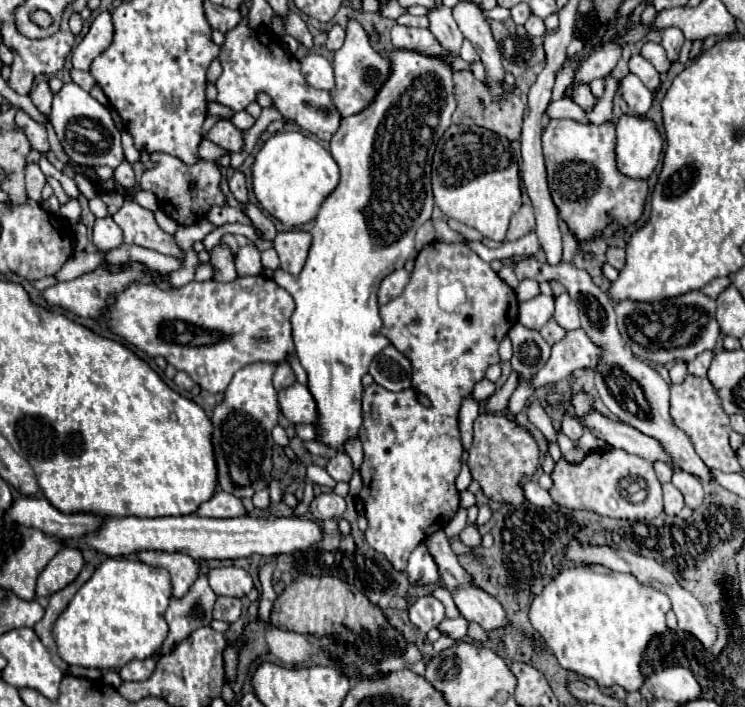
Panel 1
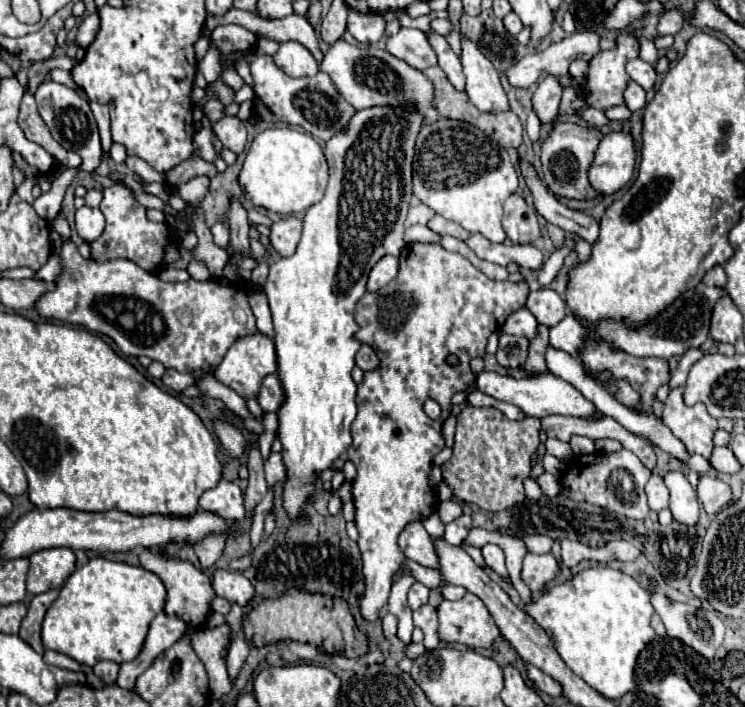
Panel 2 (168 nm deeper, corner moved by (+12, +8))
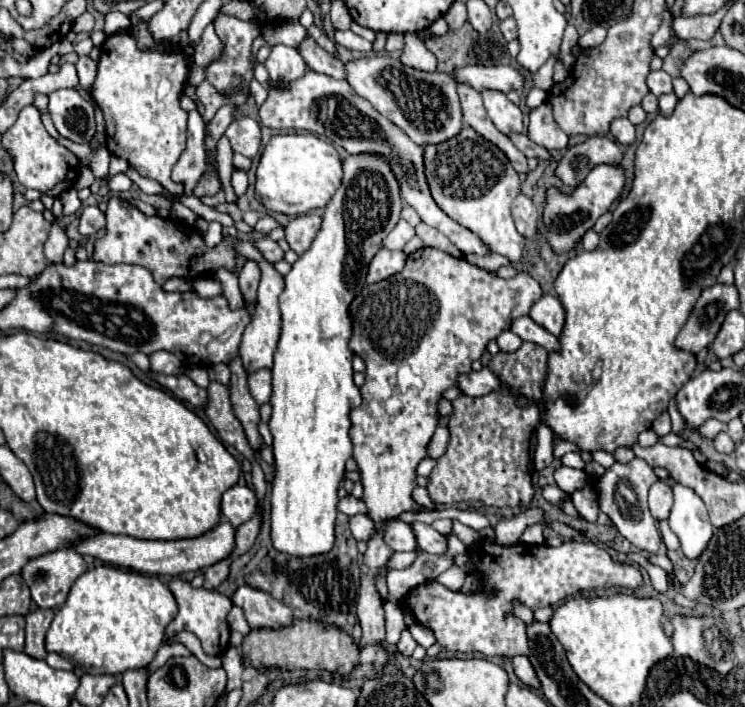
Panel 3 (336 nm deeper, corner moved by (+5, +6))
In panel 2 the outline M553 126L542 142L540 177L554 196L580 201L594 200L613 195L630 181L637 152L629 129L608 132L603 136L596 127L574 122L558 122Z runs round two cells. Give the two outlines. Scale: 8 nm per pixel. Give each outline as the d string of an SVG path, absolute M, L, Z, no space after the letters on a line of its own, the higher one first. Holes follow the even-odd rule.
M558 122L554 124L551 132L544 142L541 150L540 177L554 196L574 200L594 200L601 197L601 192L595 190L588 179L588 171L592 166L596 149L598 149L603 137L600 129L590 126L582 126L574 122Z
M629 129L608 132L601 138L588 171L590 184L602 196L613 195L632 178L636 158L635 140Z

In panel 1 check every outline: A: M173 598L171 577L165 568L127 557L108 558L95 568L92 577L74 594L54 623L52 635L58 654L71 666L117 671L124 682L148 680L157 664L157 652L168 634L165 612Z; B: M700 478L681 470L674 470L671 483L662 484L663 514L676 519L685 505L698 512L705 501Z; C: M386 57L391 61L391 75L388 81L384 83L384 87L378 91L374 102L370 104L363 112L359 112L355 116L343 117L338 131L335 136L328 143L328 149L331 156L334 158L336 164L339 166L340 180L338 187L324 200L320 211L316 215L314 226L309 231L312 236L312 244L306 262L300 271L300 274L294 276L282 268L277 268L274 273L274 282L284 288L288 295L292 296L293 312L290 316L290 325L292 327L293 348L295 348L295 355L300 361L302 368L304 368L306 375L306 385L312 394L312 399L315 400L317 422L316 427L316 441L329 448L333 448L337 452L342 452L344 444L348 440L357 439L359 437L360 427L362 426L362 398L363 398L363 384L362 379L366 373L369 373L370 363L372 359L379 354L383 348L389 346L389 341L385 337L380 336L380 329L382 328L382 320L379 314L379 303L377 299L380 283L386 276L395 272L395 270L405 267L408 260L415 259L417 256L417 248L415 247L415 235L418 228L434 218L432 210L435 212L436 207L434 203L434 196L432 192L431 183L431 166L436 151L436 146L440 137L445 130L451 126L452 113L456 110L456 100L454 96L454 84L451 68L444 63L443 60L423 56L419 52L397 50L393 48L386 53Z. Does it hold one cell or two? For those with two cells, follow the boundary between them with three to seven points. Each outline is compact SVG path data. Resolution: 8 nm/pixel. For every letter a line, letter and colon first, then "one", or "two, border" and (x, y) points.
A: two, border (156, 655), (153, 654), (145, 659), (131, 659), (117, 671)
B: two, border (670, 483), (679, 491), (685, 504)
C: one

